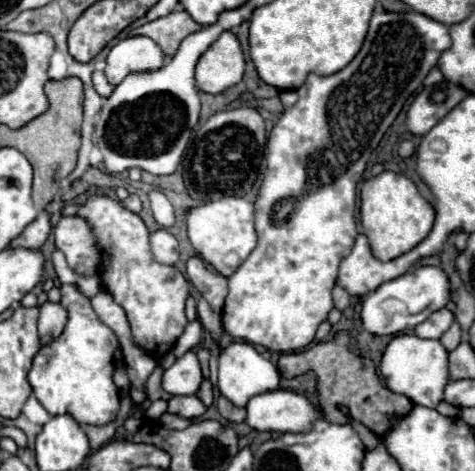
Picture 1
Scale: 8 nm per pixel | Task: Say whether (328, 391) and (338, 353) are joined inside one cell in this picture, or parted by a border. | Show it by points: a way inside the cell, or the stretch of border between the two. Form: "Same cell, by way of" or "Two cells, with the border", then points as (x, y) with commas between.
Same cell, by way of (327, 381)

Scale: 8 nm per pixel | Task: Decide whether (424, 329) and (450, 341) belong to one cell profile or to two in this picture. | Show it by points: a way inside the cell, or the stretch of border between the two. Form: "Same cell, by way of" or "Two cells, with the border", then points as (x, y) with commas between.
Two cells, with the border (439, 340), (443, 336), (443, 333), (445, 333), (445, 331), (448, 331), (449, 327), (451, 327), (451, 325), (456, 320)

